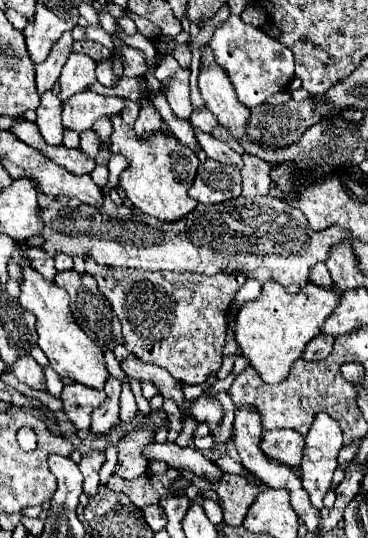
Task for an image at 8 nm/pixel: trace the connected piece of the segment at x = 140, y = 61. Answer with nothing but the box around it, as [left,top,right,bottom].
[124,47,146,77]

